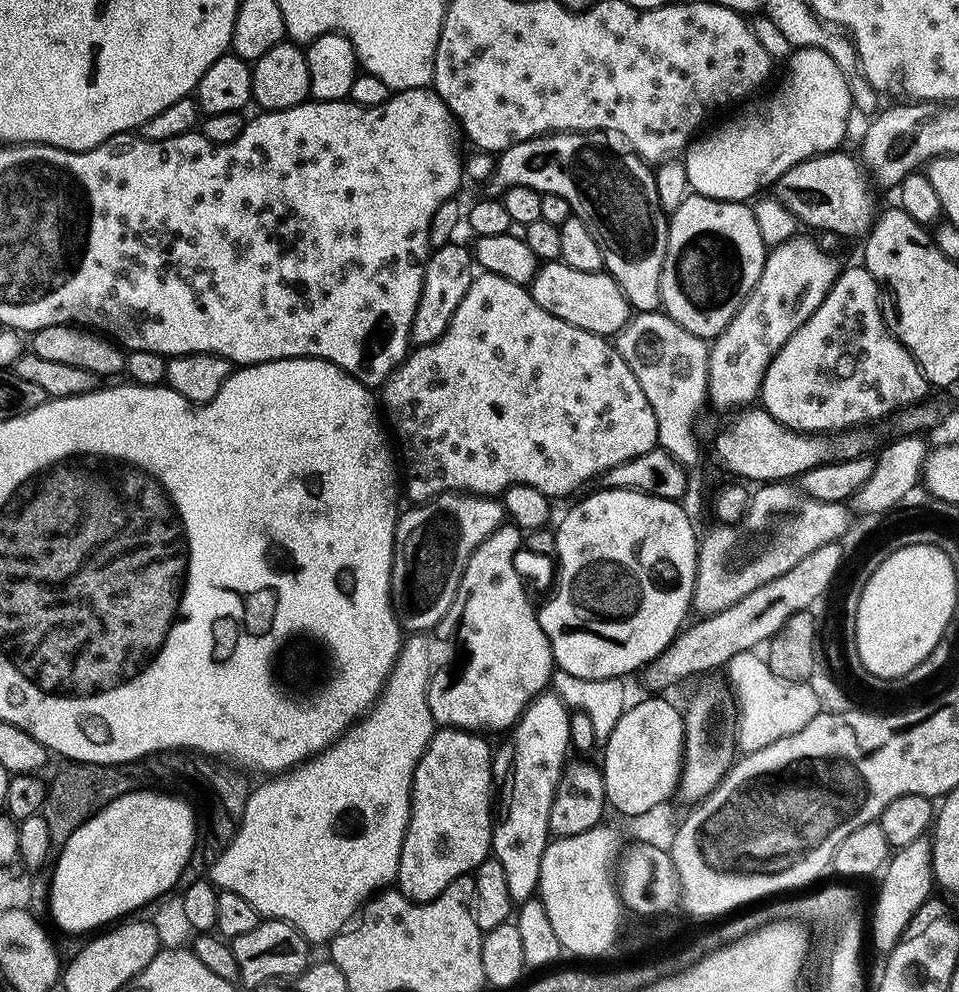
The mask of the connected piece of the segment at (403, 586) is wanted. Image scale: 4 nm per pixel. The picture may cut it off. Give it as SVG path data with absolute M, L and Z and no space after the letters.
M443 492L441 496L436 496L433 500L425 500L412 506L409 512L401 511L396 522L396 541L394 542L394 554L392 555L392 607L396 609L396 620L400 623L401 629L408 634L428 634L440 623L441 618L450 610L454 602L454 594L460 585L462 574L470 562L470 554L480 545L494 530L498 530L500 525L505 523L506 513L503 503L499 499L491 496L473 496L466 492Z

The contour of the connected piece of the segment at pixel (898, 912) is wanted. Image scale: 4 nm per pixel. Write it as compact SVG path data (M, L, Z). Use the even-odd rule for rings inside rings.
M921 838L910 842L910 846L895 849L894 855L883 869L883 876L884 881L880 884L880 893L876 896L876 905L873 906L872 912L870 908L870 944L872 940L873 946L881 954L887 954L902 939L904 931L912 921L912 915L933 895L931 843Z

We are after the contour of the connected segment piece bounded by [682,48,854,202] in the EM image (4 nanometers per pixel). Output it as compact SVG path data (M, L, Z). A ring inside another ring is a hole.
M798 48L786 61L788 73L773 96L757 102L753 108L745 110L741 116L725 122L721 128L713 130L709 136L701 135L693 139L682 156L686 170L688 187L695 195L715 200L751 201L751 196L759 188L775 185L786 170L798 166L798 162L811 156L821 156L824 152L834 152L841 147L848 132L848 115L853 115L852 91L838 70L838 62L817 48Z

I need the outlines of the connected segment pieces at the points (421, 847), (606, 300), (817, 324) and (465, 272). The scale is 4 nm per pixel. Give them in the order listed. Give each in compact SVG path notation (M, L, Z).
M441 727L433 733L415 768L411 814L395 883L404 896L417 904L432 901L450 882L473 873L491 853L494 754L485 740L479 733Z
M550 260L537 267L530 291L542 310L562 318L562 322L570 322L570 326L578 326L605 338L615 337L630 319L628 299L622 294L616 279L604 270L574 270L560 260Z
M857 266L841 271L822 306L818 306L818 310L794 330L782 350L776 352L760 384L758 400L775 420L795 432L837 434L911 408L921 403L927 392L930 392L929 382L915 358L904 349L902 342L893 338L884 322L884 313L880 310L880 285L867 268Z
M459 242L437 248L429 255L428 265L424 267L422 294L418 298L418 308L412 322L410 340L413 345L433 344L442 335L454 316L454 310L458 308L458 302L466 298L466 290L470 290L473 275L473 253L469 249L467 252Z

